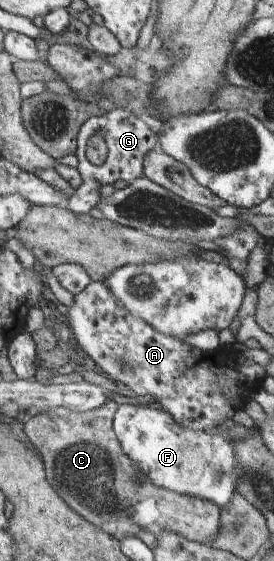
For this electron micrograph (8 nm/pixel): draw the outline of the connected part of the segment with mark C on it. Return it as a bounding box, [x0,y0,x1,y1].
[23,400,221,545]

